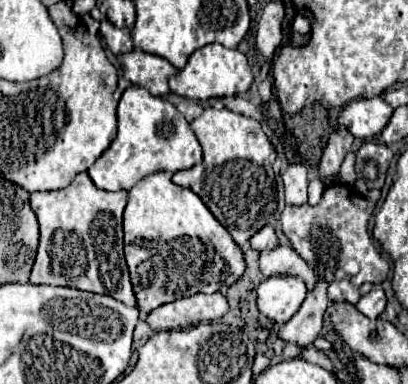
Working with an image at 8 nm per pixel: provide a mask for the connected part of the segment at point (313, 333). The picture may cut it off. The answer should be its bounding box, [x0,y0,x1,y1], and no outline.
[278,275,330,347]

